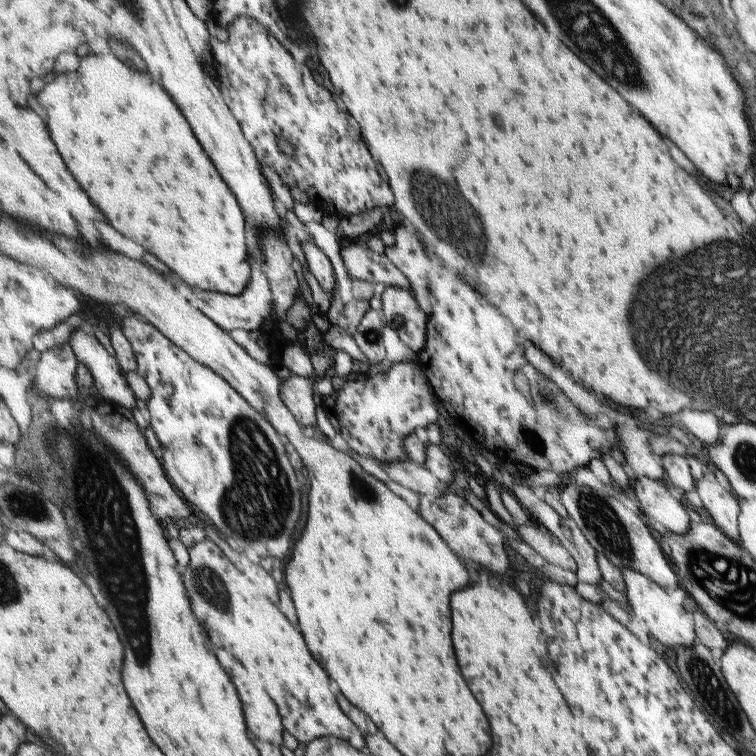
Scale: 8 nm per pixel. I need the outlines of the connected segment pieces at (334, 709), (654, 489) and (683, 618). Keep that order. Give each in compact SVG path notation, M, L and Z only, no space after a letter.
M210 538L190 548L192 564L184 574L188 592L192 596L196 616L208 624L216 644L228 652L236 652L247 669L269 692L284 712L284 728L307 745L320 737L338 737L348 741L356 750L366 748L364 736L342 712L332 690L326 672L308 652L298 628L280 612L280 608L233 561L220 545Z
M635 473L631 480L636 501L645 514L662 524L667 531L685 533L690 519L680 500L672 496L664 480L648 478L644 473Z
M628 567L621 571L626 587L625 594L634 611L634 617L645 625L644 628L650 636L666 646L691 647L696 642L695 622L692 622L693 614L686 612L682 603L688 594L682 588L662 588L636 569Z

